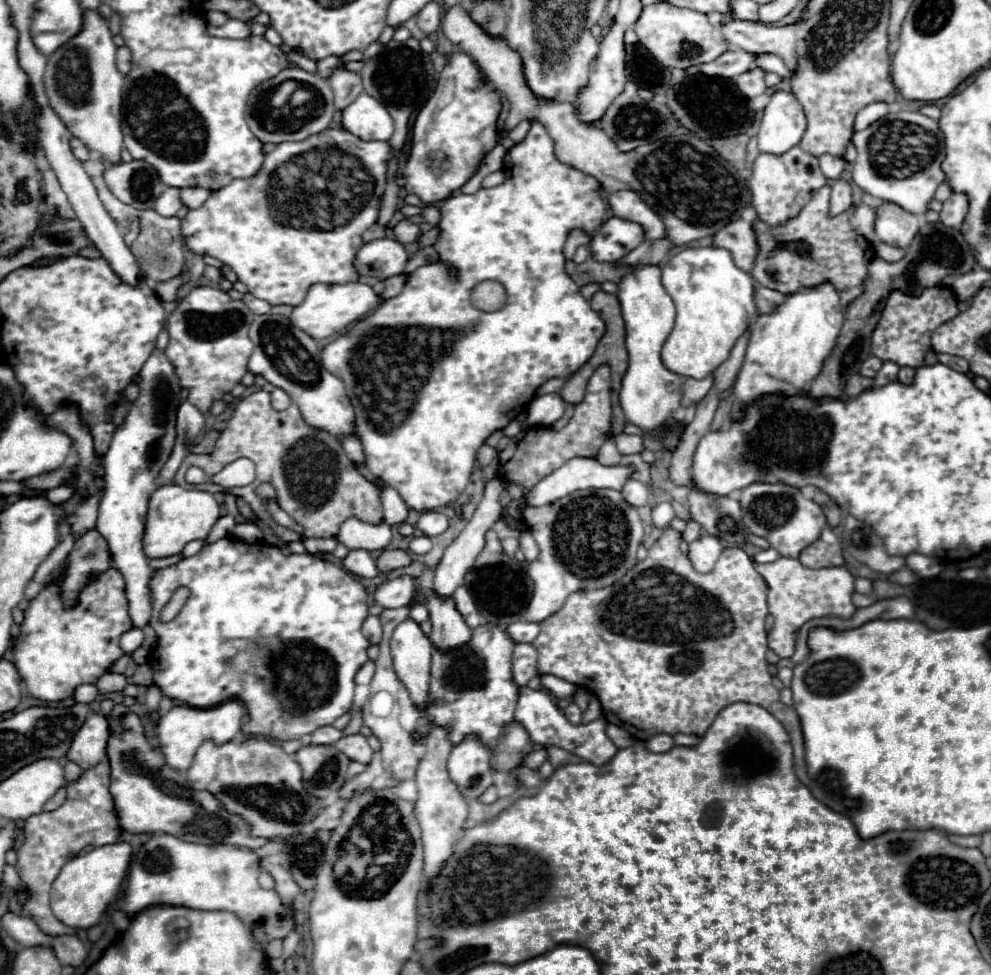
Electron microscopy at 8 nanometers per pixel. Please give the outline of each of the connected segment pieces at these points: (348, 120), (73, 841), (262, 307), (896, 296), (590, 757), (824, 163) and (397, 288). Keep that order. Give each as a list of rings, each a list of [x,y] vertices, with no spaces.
[[[368,93],[358,95],[356,101],[342,111],[342,125],[364,141],[388,141],[394,131],[388,109]]]
[[[108,757],[100,761],[96,767],[86,769],[80,779],[68,783],[68,799],[56,811],[44,811],[26,819],[24,825],[24,841],[18,849],[16,871],[22,881],[22,889],[16,891],[18,903],[26,909],[26,913],[34,919],[34,923],[50,937],[74,935],[72,927],[60,923],[50,911],[50,887],[62,869],[62,865],[78,855],[86,845],[108,845],[116,843],[122,835],[122,827],[118,823],[118,813],[114,807],[114,799],[110,793],[110,763]]]
[[[246,293],[242,301],[244,301],[244,303],[248,303],[248,309],[250,309],[252,313],[256,313],[256,315],[264,315],[264,313],[268,313],[268,311],[270,311],[270,303],[268,303],[268,301],[256,299],[256,297],[254,297],[254,295],[250,295],[250,293]]]
[[[932,287],[926,289],[920,297],[904,295],[894,291],[886,301],[882,319],[872,335],[872,355],[882,361],[894,361],[898,365],[920,367],[924,365],[924,355],[930,351],[930,327],[944,323],[958,315],[956,297],[950,287]]]
[[[522,689],[520,691],[520,699],[518,699],[518,705],[516,705],[516,715],[514,719],[518,723],[522,723],[530,735],[530,739],[534,743],[540,743],[540,745],[558,745],[594,765],[604,765],[608,763],[614,755],[616,755],[616,745],[606,737],[606,731],[604,727],[608,725],[604,717],[588,723],[588,725],[572,725],[564,713],[558,709],[556,705],[556,699],[550,691],[546,689]]]
[[[820,155],[818,161],[820,161],[822,173],[828,179],[838,179],[840,173],[844,171],[844,167],[846,167],[846,161],[842,157],[834,157],[834,155]]]
[[[400,273],[400,275],[394,275],[394,277],[388,277],[388,279],[384,281],[386,289],[384,289],[384,293],[382,293],[380,297],[382,297],[382,299],[396,297],[396,295],[402,291],[402,287],[404,287],[406,279],[408,279],[408,275],[404,275],[404,273]]]

